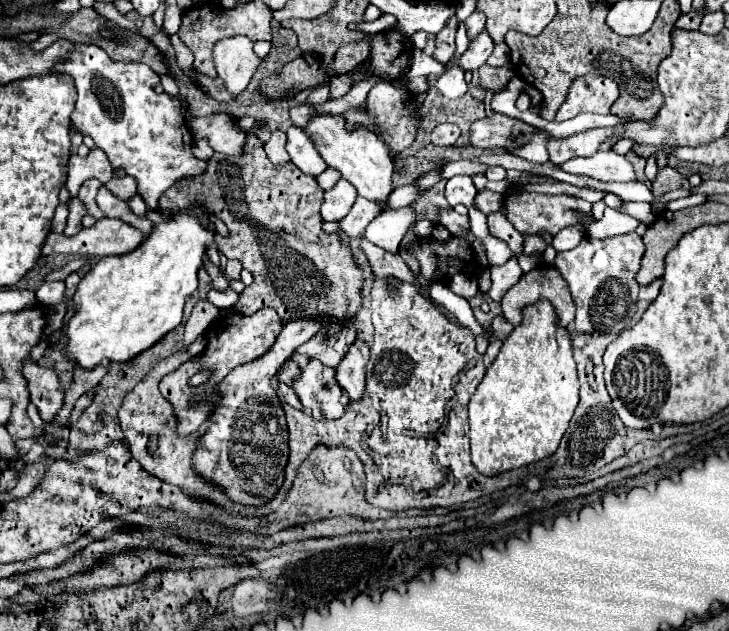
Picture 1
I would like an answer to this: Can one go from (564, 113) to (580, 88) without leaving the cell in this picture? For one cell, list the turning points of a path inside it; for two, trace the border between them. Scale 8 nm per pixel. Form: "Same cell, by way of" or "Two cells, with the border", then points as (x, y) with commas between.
Same cell, by way of (580, 99)

